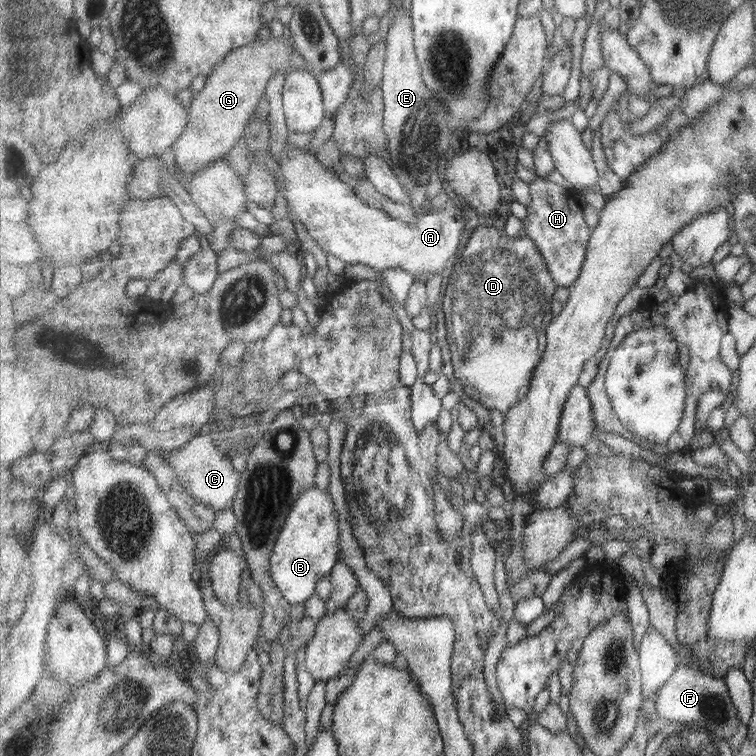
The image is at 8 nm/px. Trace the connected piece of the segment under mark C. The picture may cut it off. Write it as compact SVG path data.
M203 433L197 436L181 451L167 453L166 450L159 450L159 452L177 472L179 482L198 502L213 508L219 513L225 513L227 509L234 506L235 498L240 490L242 474L239 474L233 468L231 456L224 454L218 448L218 444L214 442L210 434Z

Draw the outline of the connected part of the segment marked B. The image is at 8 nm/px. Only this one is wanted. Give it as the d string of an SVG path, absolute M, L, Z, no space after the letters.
M313 487L305 490L297 497L294 508L286 519L283 530L279 534L271 557L271 573L278 590L291 605L305 604L315 595L317 582L322 578L329 579L333 567L340 561L341 552L340 516L336 510L336 500L328 490Z

